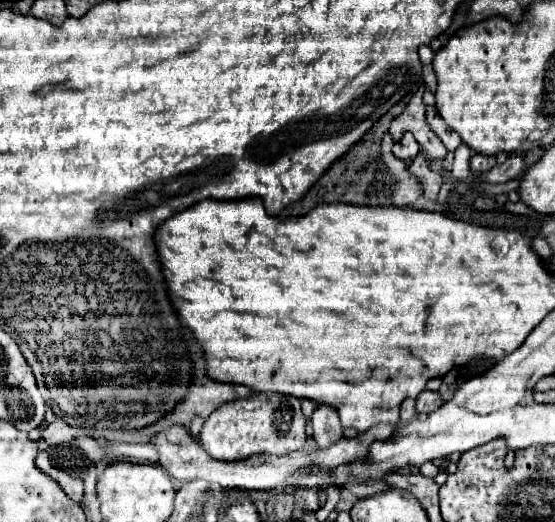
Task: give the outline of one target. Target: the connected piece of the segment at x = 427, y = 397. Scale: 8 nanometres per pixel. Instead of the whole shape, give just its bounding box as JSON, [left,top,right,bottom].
[415,390,441,414]

